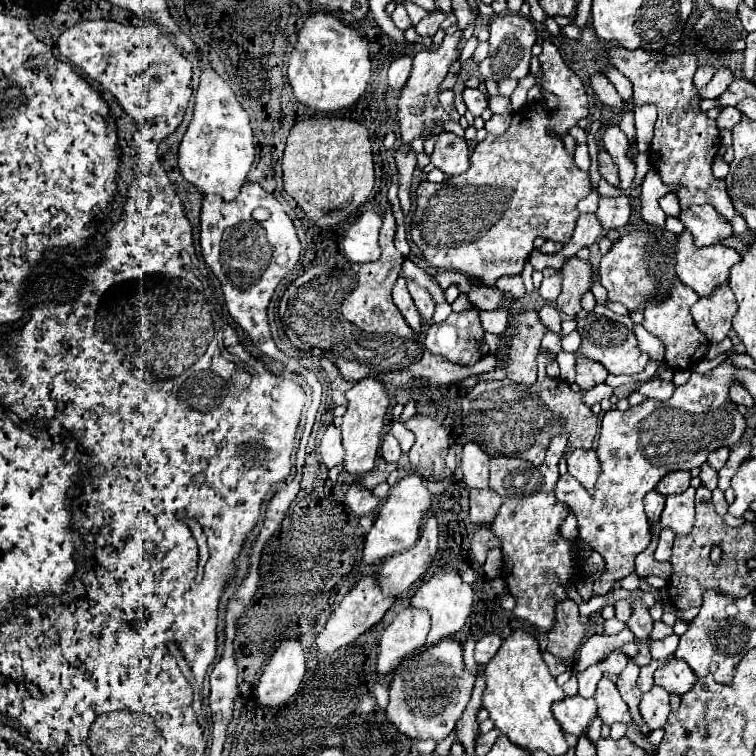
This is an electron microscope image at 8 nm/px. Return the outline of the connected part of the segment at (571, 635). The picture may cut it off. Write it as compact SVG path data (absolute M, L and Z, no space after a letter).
M564 599L564 603L560 605L562 613L558 615L558 621L554 625L554 629L548 633L548 651L558 657L558 659L572 659L576 655L576 651L580 649L588 625L580 621L580 613L578 613L578 603L574 603L572 599Z

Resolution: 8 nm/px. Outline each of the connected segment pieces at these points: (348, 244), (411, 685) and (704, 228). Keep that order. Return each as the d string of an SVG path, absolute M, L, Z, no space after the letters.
M374 211L362 213L342 235L344 251L352 263L378 261L382 251L378 245L378 233L382 227L382 217Z
M444 639L436 645L430 645L402 661L394 671L386 717L410 739L442 741L450 735L464 707L468 705L474 679L476 677L464 669L462 645L458 641Z
M712 205L686 209L680 213L680 221L692 231L696 245L714 245L732 235L732 225Z

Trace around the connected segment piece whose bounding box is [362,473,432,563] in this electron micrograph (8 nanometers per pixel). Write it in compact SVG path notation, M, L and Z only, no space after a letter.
M418 473L406 475L404 479L400 479L390 489L386 501L382 503L382 507L378 511L378 517L376 517L372 529L366 535L364 551L362 551L362 563L378 563L378 561L390 557L392 553L400 553L400 551L412 547L418 539L422 517L430 509L430 499L432 499L432 495L422 485L422 477Z

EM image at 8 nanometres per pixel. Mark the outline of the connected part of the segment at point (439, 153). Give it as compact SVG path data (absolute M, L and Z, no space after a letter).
M440 133L436 147L430 155L430 161L436 169L440 169L446 177L460 175L468 169L468 143L466 139L454 133Z

